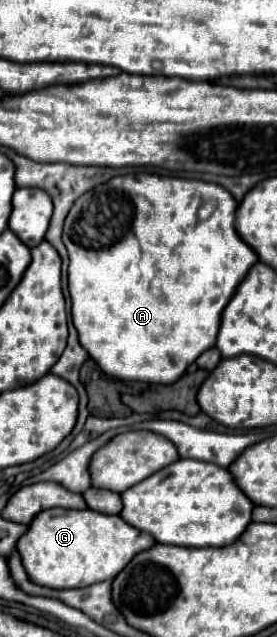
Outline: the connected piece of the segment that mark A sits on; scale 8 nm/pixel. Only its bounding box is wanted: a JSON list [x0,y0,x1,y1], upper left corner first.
[63,175,257,383]

